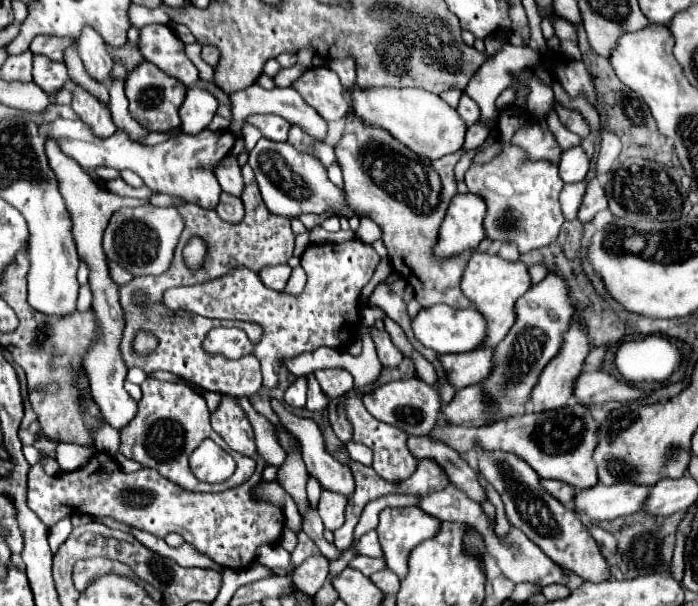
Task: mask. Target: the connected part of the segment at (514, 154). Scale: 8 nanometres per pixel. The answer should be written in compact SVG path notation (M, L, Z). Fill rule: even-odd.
M510 107L500 113L498 137L504 145L500 157L486 165L472 165L466 171L466 185L470 193L480 195L486 201L486 217L484 231L490 241L514 243L520 253L528 253L532 249L540 249L556 241L560 227L564 223L564 215L558 203L558 195L564 187L564 181L558 175L558 167L550 161L534 161L524 163L522 151L510 145L512 133L526 125L524 111L518 107Z

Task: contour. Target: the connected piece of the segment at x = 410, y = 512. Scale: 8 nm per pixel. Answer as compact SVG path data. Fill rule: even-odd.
M386 507L380 511L380 523L378 523L376 531L380 535L380 545L384 549L384 559L388 563L388 569L392 569L402 579L404 571L406 571L408 553L422 541L438 535L440 521L436 521L436 517L430 517L428 513L424 513L420 507Z

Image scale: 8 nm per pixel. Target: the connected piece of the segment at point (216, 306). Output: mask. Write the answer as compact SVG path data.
M352 237L352 239L338 243L338 245L332 245L332 243L310 245L304 251L304 255L300 257L300 265L308 275L308 281L306 281L304 291L294 299L284 299L284 293L268 289L256 273L250 273L250 269L236 269L236 273L230 273L228 277L220 277L216 281L208 281L204 285L170 289L164 293L164 303L168 303L172 311L181 309L204 315L204 317L240 319L240 321L252 321L252 323L262 325L264 335L262 335L260 342L254 346L252 353L262 365L263 386L266 389L274 389L274 387L278 387L278 369L282 369L286 359L298 357L306 351L314 351L322 345L334 347L334 349L344 349L350 345L350 341L352 341L352 337L356 337L358 325L360 325L358 323L360 321L360 313L358 313L360 289L372 279L378 263L380 263L380 257L374 251L374 247L368 243L362 243L358 237Z

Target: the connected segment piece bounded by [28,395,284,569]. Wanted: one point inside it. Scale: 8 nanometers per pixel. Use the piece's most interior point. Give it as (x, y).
(227, 527)

